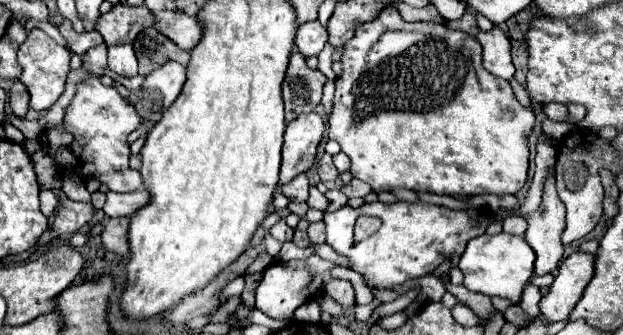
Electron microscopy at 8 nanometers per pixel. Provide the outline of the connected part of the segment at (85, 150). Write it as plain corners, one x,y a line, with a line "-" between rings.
102,43
90,49
82,56
82,66
85,76
75,90
73,100
65,108
63,128
65,132
75,136
75,142
57,148
53,154
53,166
63,176
73,180
75,184
83,184
89,178
97,178
107,184
113,192
133,192
141,186
141,174
129,170
131,150
127,146
127,136
139,126
141,118
135,112
133,104
119,96
115,88
107,88
101,84
100,77
107,68
107,46

